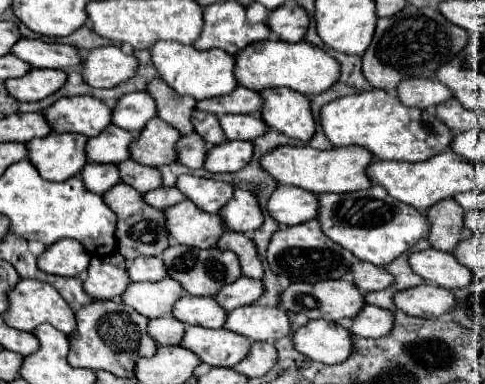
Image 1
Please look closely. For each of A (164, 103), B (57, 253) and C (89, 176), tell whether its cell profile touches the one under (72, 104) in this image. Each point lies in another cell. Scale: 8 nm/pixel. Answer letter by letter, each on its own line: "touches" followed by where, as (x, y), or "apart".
A: apart
B: apart
C: apart

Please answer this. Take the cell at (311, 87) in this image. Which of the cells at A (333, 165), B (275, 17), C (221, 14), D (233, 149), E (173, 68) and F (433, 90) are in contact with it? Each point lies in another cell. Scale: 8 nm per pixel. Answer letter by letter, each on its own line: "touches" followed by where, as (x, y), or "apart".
A: apart
B: touches (286, 40)
C: touches (253, 42)
D: apart
E: touches (234, 71)
F: apart

